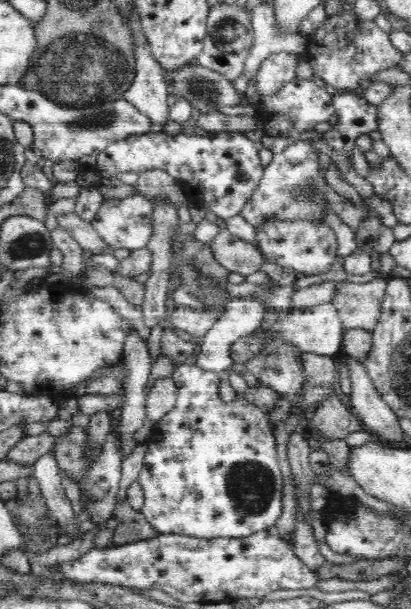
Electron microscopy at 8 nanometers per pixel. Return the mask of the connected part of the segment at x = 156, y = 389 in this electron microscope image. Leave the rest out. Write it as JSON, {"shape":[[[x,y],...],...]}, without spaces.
{"shape":[[[172,377],[158,378],[147,393],[147,418],[155,424],[174,407],[178,386]]]}

